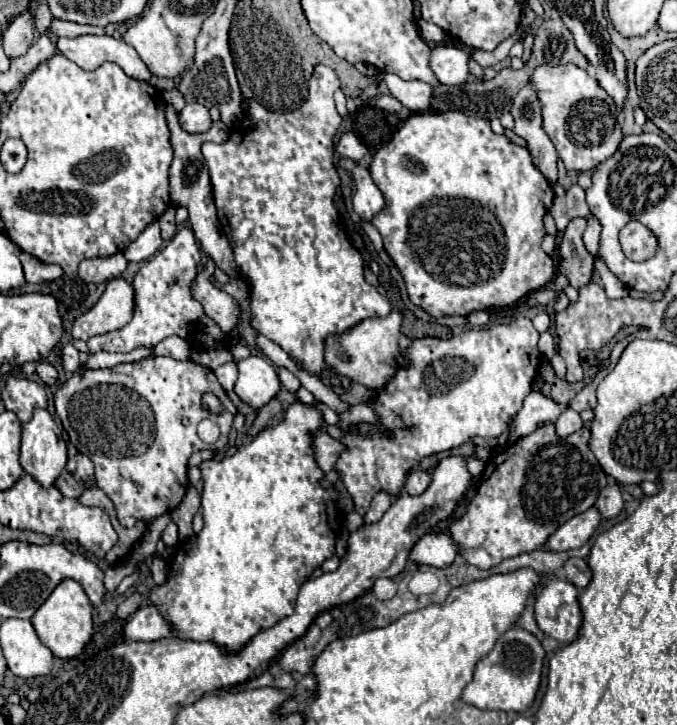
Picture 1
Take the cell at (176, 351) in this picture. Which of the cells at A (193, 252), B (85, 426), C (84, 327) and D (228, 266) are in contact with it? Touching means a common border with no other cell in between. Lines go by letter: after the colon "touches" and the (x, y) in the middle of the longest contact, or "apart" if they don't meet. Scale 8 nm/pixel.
A: touches (177, 336)
B: touches (171, 357)
C: apart
D: apart

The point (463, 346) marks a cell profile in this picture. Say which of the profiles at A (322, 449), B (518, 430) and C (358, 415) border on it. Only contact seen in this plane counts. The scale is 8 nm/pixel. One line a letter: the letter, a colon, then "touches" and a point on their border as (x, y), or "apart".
A: touches (342, 452)
B: touches (517, 410)
C: touches (376, 412)

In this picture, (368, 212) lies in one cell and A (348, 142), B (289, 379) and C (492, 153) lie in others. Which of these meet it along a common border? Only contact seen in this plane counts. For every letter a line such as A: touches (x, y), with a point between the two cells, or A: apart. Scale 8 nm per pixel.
A: touches (348, 158)
B: apart
C: touches (379, 190)

